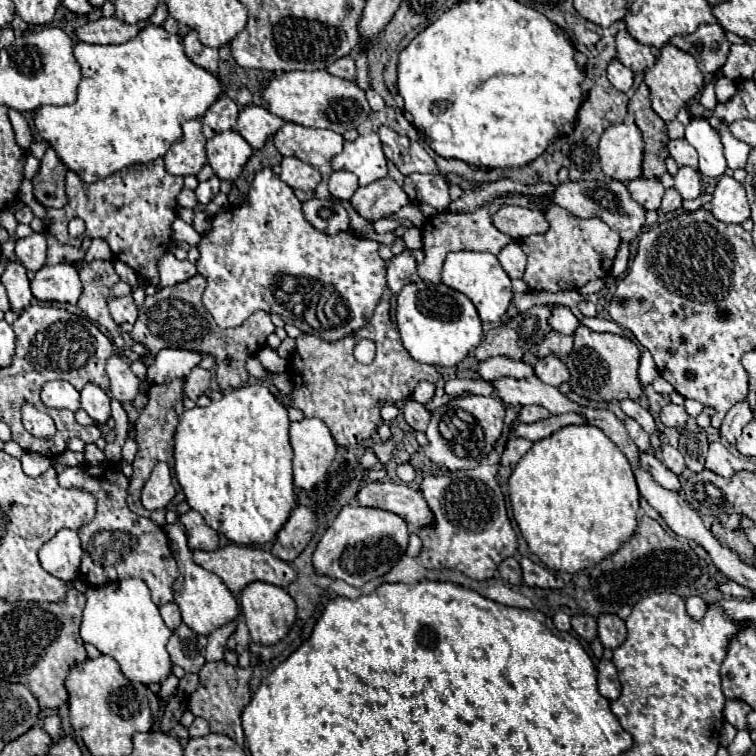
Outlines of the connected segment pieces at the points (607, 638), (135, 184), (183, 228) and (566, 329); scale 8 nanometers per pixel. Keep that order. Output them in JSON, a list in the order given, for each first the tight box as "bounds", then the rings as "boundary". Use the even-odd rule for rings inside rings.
[{"bounds":[597,613,627,649],"boundary":[[[603,613],[597,617],[597,625],[599,625],[599,639],[603,647],[617,649],[625,641],[625,635],[627,635],[625,621],[621,621],[617,615]]]},{"bounds":[43,159,183,285],"boundary":[[[153,159],[149,163],[139,163],[125,167],[93,185],[85,185],[77,173],[67,171],[65,193],[67,205],[61,209],[45,209],[47,217],[43,219],[45,229],[65,245],[75,245],[83,237],[101,237],[109,243],[115,259],[127,263],[135,269],[149,285],[159,285],[157,281],[157,259],[169,249],[171,243],[171,223],[177,219],[177,195],[183,189],[183,177],[169,175],[163,167],[163,159]],[[79,217],[85,221],[85,233],[81,237],[71,237],[67,223]]]},{"bounds":[173,217,201,247],"boundary":[[[179,217],[179,219],[173,223],[173,239],[175,239],[175,241],[185,241],[185,243],[189,243],[189,245],[193,247],[193,245],[199,243],[201,235],[199,235],[189,223],[185,223],[185,221]]]},{"bounds":[549,305,579,335],"boundary":[[[555,305],[553,307],[553,313],[551,313],[551,319],[549,319],[549,325],[557,333],[561,333],[561,335],[573,335],[573,331],[579,325],[579,319],[573,315],[573,311],[569,307]]]}]

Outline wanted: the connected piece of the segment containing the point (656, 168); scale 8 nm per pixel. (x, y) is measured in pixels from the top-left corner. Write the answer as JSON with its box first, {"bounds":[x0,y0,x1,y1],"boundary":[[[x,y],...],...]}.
{"bounds":[628,83,669,177],"boundary":[[[645,83],[639,85],[635,95],[628,102],[635,113],[635,125],[643,133],[645,151],[643,151],[643,177],[661,177],[665,169],[665,159],[669,155],[667,151],[667,127],[665,121],[651,109],[649,101],[649,89]]]}

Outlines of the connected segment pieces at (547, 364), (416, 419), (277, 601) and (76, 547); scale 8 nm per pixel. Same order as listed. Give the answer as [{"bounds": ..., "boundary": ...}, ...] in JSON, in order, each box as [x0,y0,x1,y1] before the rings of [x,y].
[{"bounds":[535,357,571,387],"boundary":[[[545,357],[545,359],[539,359],[539,363],[535,365],[535,375],[545,381],[547,385],[553,385],[553,387],[559,387],[561,383],[569,381],[571,379],[571,373],[567,369],[567,365],[559,359],[559,357]]]},{"bounds":[403,399,431,433],"boundary":[[[413,399],[405,401],[405,405],[403,405],[403,415],[405,415],[405,421],[407,421],[415,431],[423,431],[423,433],[425,433],[427,423],[429,423],[429,419],[431,419],[431,413],[429,413],[421,403],[417,403],[417,401],[413,401]]]},{"bounds":[239,581,295,645],"boundary":[[[253,581],[241,591],[239,609],[247,623],[251,641],[259,645],[273,645],[281,641],[289,633],[289,627],[295,621],[295,601],[291,599],[291,595],[283,587],[263,583],[263,581]]]},{"bounds":[39,529,81,581],"boundary":[[[61,529],[39,549],[41,567],[57,579],[73,581],[79,573],[81,563],[81,541],[77,531]]]}]

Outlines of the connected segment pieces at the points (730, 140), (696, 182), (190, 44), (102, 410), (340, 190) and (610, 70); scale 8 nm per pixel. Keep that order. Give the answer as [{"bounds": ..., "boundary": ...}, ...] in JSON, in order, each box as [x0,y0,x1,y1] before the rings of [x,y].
[{"bounds":[721,123,751,169],"boundary":[[[723,123],[723,129],[721,129],[721,141],[723,141],[723,147],[725,147],[725,159],[727,159],[729,169],[745,167],[747,157],[749,157],[749,151],[751,151],[751,145],[747,145],[743,141],[737,141],[727,131],[727,125],[725,123]]]},{"bounds":[673,167,701,199],"boundary":[[[681,167],[673,185],[683,199],[697,199],[701,195],[701,175],[693,167]]]},{"bounds":[183,31,219,73],"boundary":[[[189,31],[189,33],[183,37],[183,45],[185,45],[185,55],[187,55],[195,65],[203,67],[203,69],[209,71],[209,73],[217,73],[217,61],[219,61],[217,49],[211,49],[211,47],[201,45],[195,31]]]},{"bounds":[81,383,111,425],"boundary":[[[87,383],[81,391],[81,409],[89,413],[91,419],[97,421],[97,425],[103,425],[111,415],[111,399],[105,389],[101,389],[95,383]]]},{"bounds":[329,171,357,201],"boundary":[[[335,171],[329,177],[329,191],[333,197],[337,199],[345,199],[349,201],[353,197],[353,193],[357,191],[357,177],[349,171]]]},{"bounds":[607,59,633,91],"boundary":[[[613,59],[607,67],[607,79],[609,83],[617,89],[617,91],[629,91],[633,85],[633,71],[627,69],[625,65],[621,65],[617,59]]]}]

